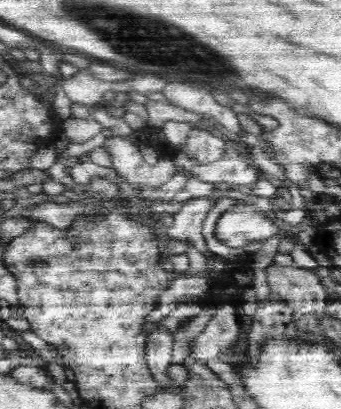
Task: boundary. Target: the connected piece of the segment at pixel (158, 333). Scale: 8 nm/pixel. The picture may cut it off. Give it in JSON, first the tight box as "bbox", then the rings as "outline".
{"bbox":[144,321,174,393],"outline":[[[154,321],[153,329],[144,337],[144,356],[147,367],[157,383],[163,385],[162,391],[174,393],[170,379],[164,376],[164,369],[171,365],[171,351],[173,345],[173,331],[169,326],[163,326],[160,321]]]}

